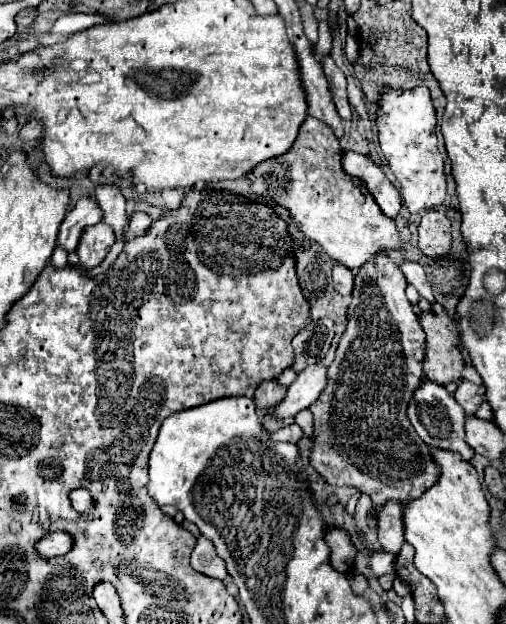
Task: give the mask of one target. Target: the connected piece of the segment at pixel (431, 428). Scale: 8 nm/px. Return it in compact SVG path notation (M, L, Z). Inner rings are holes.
M425 380L421 384L421 388L413 394L407 416L409 416L415 432L421 436L423 442L427 442L427 446L459 452L461 458L465 458L467 462L473 458L475 452L465 442L465 418L467 418L467 414L465 414L463 406L459 406L457 400L445 390L445 386L439 386L435 382Z

